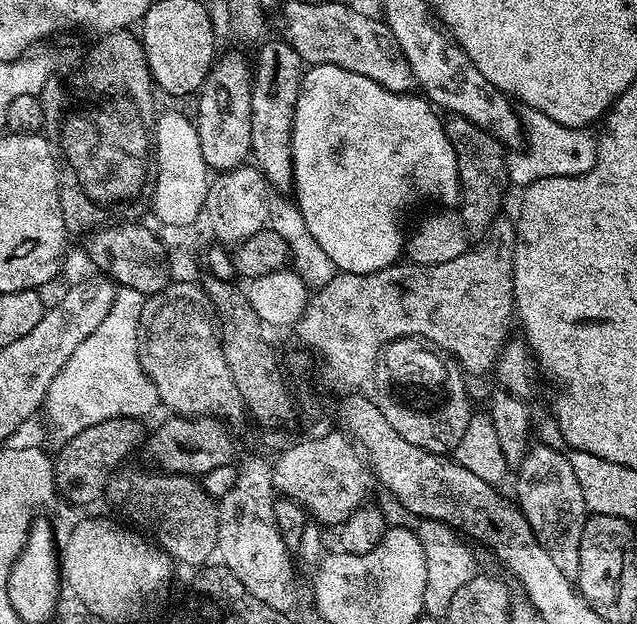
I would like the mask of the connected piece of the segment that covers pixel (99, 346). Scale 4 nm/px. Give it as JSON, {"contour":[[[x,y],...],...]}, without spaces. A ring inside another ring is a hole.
{"contour":[[[121,288],[100,329],[68,357],[64,369],[60,369],[56,381],[52,381],[46,394],[44,416],[58,441],[76,437],[76,433],[100,421],[119,416],[143,417],[159,410],[156,385],[142,371],[142,362],[138,359],[138,328],[143,302],[143,295],[136,293],[136,289]]]}

